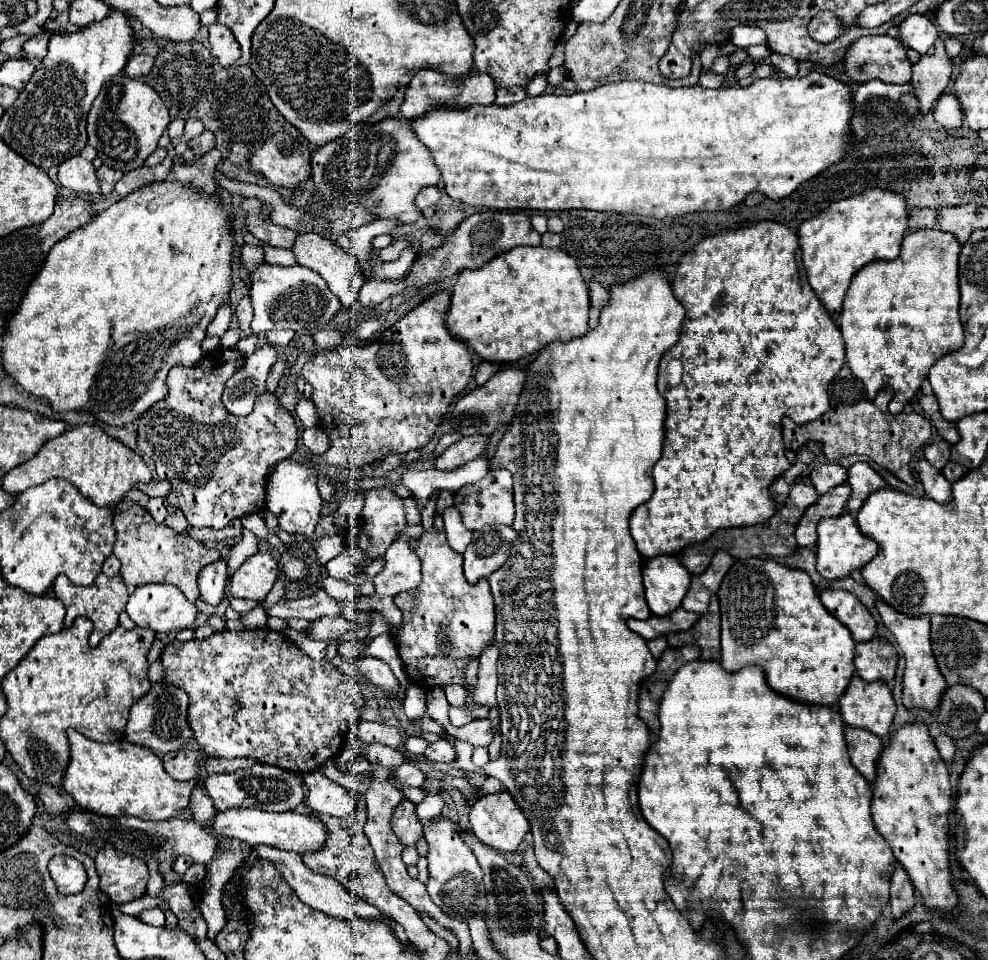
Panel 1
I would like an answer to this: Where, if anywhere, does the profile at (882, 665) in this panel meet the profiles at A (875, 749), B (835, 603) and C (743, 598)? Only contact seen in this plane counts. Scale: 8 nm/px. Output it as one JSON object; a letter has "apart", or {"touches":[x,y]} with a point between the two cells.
{"A":"apart","B":{"touches":[866,640]},"C":{"touches":[853,659]}}

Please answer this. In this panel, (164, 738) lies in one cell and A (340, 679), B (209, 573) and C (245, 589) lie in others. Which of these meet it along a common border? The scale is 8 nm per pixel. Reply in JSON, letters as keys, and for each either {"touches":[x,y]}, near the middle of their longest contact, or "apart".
{"A":{"touches":[187,703]},"B":"apart","C":"apart"}

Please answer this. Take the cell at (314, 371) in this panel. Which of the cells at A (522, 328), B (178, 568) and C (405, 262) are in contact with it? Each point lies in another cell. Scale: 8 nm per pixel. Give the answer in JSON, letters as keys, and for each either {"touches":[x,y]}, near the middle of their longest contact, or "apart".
{"A":{"touches":[449,331]},"B":"apart","C":"apart"}

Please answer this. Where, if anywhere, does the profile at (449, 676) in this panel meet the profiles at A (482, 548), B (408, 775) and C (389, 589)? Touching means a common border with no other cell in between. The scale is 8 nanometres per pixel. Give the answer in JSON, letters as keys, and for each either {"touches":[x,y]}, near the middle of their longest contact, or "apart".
{"A":{"touches":[465,575]},"B":"apart","C":{"touches":[407,590]}}

